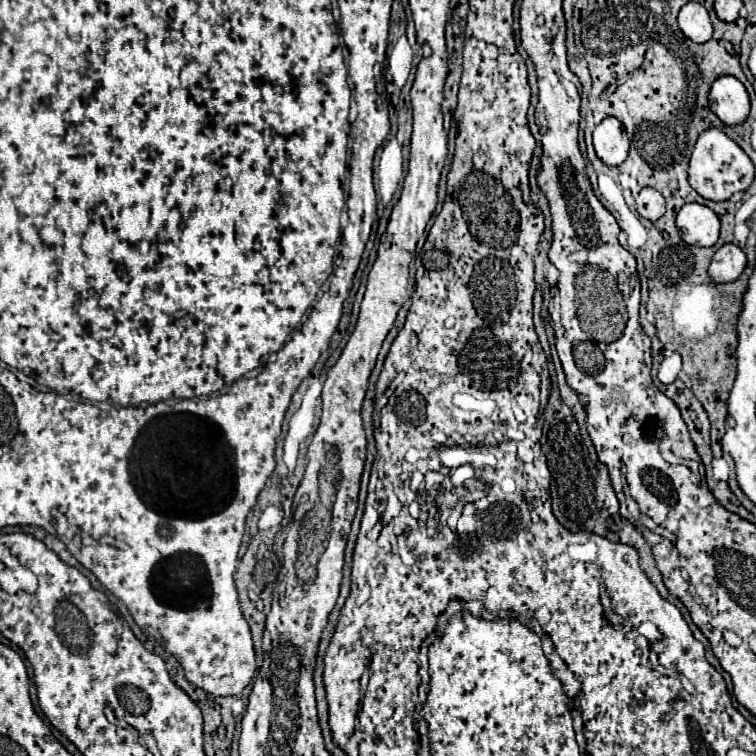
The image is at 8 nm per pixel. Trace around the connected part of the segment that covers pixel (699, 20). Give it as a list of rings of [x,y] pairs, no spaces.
[[[688,2],[678,12],[678,26],[692,42],[708,42],[712,38],[712,24],[708,10],[698,2]]]

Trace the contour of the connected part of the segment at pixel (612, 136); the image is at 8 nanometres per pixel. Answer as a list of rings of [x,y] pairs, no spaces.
[[[604,118],[594,130],[594,150],[608,166],[620,166],[628,156],[630,140],[620,120]]]

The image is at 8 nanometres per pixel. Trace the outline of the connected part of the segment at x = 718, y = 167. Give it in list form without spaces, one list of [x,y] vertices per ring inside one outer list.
[[[710,128],[698,136],[698,142],[694,144],[694,150],[690,156],[688,182],[702,198],[706,198],[706,200],[728,200],[734,192],[748,190],[748,186],[752,184],[752,178],[754,178],[752,160],[722,130]]]

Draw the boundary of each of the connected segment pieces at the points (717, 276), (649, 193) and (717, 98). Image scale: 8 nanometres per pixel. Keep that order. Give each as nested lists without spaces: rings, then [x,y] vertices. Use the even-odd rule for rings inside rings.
[[[724,244],[720,250],[716,250],[712,264],[708,268],[708,274],[712,282],[732,282],[736,280],[742,270],[746,268],[746,254],[736,244]]]
[[[642,188],[636,196],[636,210],[642,218],[654,222],[666,212],[664,196],[656,188]]]
[[[720,76],[710,88],[710,110],[728,126],[742,124],[750,112],[750,98],[740,80],[734,76]]]

